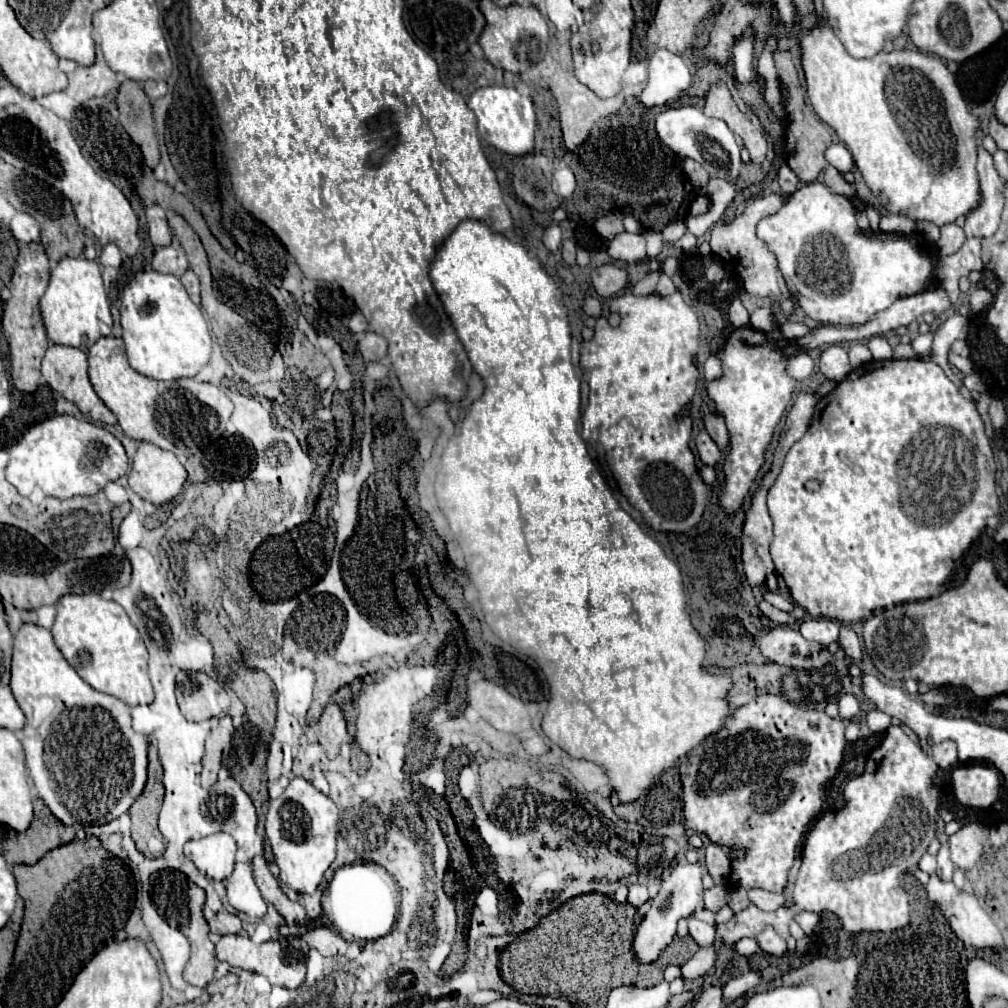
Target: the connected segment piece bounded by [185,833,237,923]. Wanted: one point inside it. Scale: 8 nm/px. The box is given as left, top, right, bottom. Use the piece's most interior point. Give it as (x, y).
(214, 856)

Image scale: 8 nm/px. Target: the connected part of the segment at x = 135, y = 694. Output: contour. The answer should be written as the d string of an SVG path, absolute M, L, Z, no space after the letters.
M63 595L57 601L57 617L55 617L55 625L51 633L53 633L57 649L63 653L67 663L93 689L113 695L125 701L127 705L147 705L153 701L153 687L147 675L147 649L139 631L129 621L121 605L117 605L115 601L101 599L99 595Z

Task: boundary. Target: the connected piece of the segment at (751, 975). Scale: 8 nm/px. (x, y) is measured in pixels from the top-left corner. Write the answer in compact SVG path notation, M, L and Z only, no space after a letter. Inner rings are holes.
M749 971L749 973L743 973L743 975L735 977L735 979L731 979L725 985L725 991L723 991L723 1003L725 1005L733 1003L737 997L751 991L757 983L759 983L759 973L755 973L755 971Z

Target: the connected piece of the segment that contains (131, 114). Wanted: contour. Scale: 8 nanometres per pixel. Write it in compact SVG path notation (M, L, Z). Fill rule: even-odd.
M125 81L117 93L119 123L129 137L139 145L145 163L153 169L159 163L159 147L155 135L155 123L151 117L151 105L143 87L137 81Z

